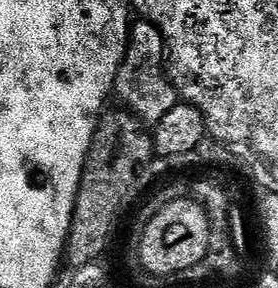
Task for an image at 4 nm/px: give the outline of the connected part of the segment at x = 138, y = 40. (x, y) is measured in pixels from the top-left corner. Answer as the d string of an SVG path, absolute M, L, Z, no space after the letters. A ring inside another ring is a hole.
M135 22L129 28L129 43L125 48L123 63L115 76L114 95L123 99L122 107L138 116L144 125L154 126L173 110L177 103L177 93L165 75L161 57L164 55L163 39L154 25Z

